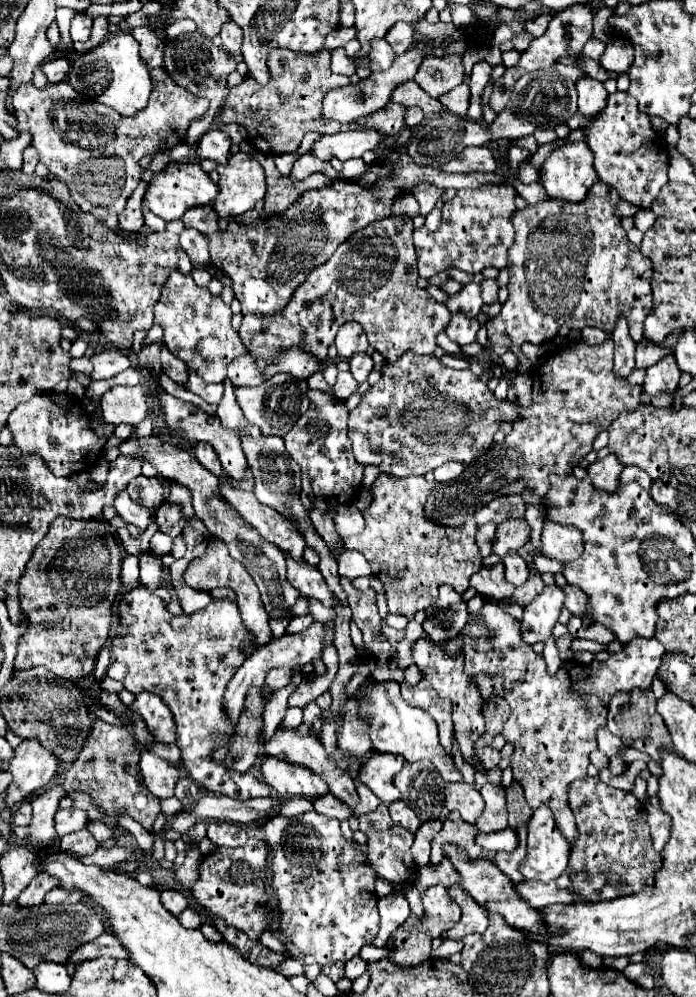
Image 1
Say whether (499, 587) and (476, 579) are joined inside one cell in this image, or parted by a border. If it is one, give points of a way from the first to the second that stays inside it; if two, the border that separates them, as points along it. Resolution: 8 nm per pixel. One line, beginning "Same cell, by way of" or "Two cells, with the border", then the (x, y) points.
Same cell, by way of (488, 585)

